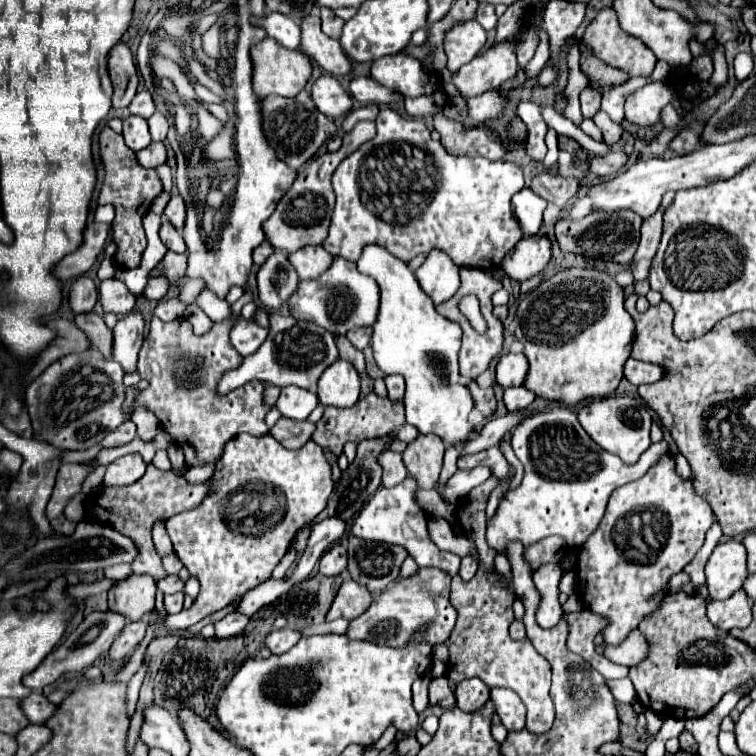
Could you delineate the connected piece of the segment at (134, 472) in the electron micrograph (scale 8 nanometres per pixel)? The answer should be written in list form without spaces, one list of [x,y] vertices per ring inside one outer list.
[[[124,455],[116,461],[112,461],[104,473],[104,487],[126,487],[130,483],[136,483],[146,471],[146,463],[140,455]]]

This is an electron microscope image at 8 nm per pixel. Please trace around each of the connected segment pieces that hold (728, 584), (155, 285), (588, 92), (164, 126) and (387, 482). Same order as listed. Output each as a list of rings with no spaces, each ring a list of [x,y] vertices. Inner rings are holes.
[[[720,541],[706,563],[706,585],[710,599],[732,597],[748,577],[746,549],[740,541]]]
[[[156,277],[156,279],[150,279],[148,285],[144,287],[142,295],[150,301],[162,301],[168,293],[168,281],[164,277]]]
[[[586,87],[582,91],[582,115],[586,119],[590,119],[590,117],[594,117],[594,113],[598,109],[600,109],[600,93],[594,91],[594,89],[590,89],[590,87]]]
[[[156,111],[150,119],[148,119],[148,125],[150,125],[150,135],[152,135],[152,141],[164,141],[166,139],[166,133],[168,133],[168,121],[166,117]]]
[[[386,451],[380,457],[380,465],[384,467],[384,475],[382,475],[382,485],[384,487],[396,487],[398,483],[402,483],[408,477],[402,455],[398,455],[394,451]]]

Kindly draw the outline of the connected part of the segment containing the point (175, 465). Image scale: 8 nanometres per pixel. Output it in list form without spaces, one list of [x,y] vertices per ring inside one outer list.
[[[172,445],[167,449],[167,455],[172,465],[173,471],[181,470],[184,466],[184,454],[183,451],[176,445]]]

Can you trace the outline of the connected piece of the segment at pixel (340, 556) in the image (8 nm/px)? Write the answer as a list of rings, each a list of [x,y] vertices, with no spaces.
[[[336,543],[332,545],[320,559],[320,573],[322,575],[340,575],[346,569],[346,561],[348,561],[348,551],[346,545]]]

